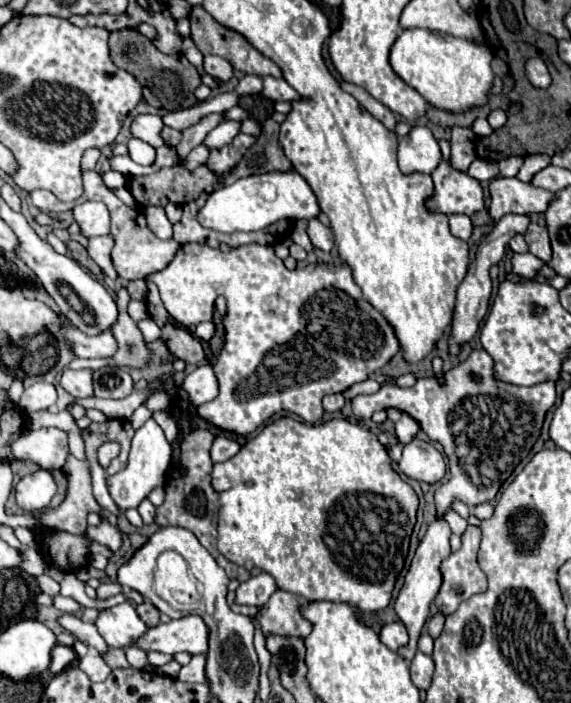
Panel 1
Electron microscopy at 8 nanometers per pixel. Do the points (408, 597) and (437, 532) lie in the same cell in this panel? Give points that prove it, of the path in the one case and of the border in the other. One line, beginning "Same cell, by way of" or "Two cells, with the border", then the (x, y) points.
Same cell, by way of (425, 567)

